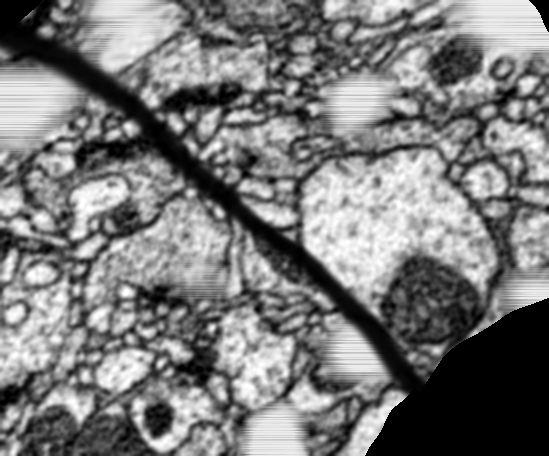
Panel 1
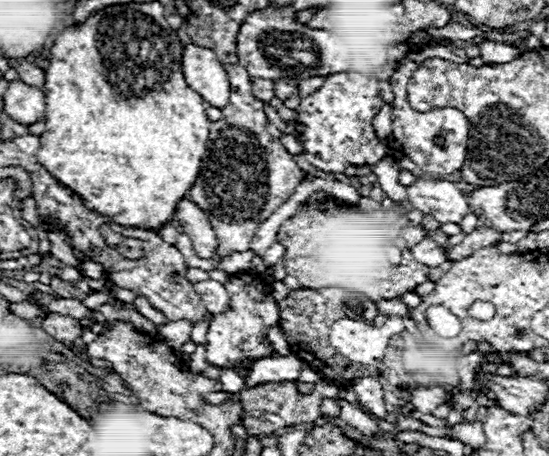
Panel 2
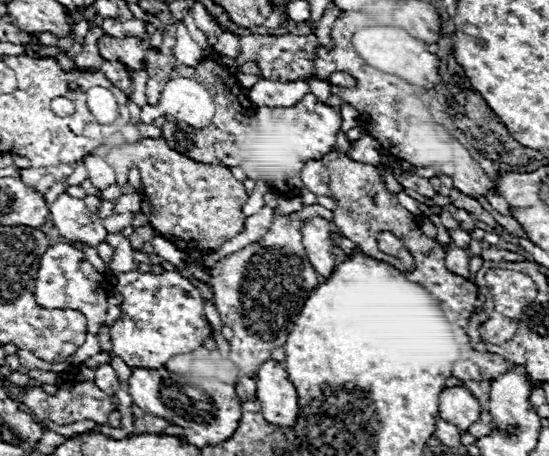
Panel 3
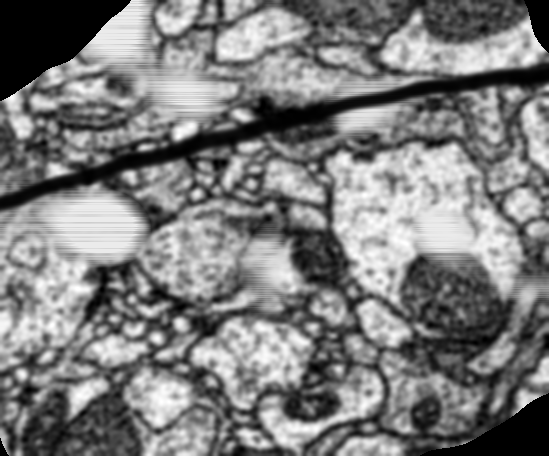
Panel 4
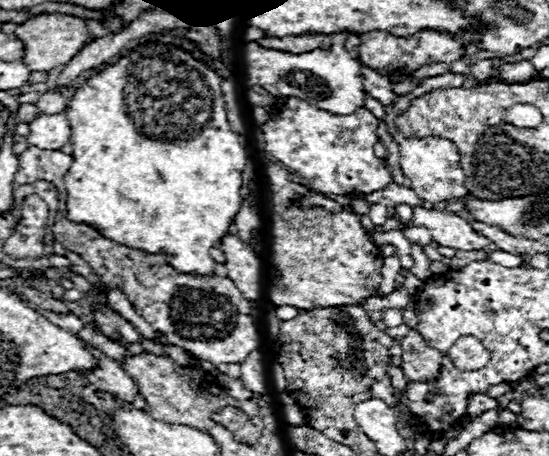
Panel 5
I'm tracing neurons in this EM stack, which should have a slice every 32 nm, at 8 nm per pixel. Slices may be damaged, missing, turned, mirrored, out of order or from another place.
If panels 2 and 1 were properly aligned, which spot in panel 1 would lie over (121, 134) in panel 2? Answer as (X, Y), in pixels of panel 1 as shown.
(387, 224)

